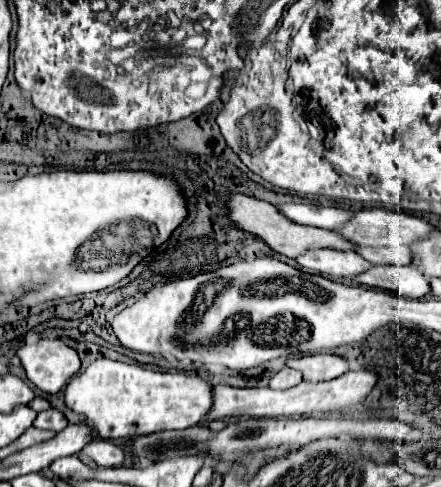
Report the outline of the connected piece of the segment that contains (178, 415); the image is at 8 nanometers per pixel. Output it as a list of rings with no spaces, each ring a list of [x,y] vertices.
[[[98,358],[68,382],[64,404],[92,422],[102,438],[130,438],[200,424],[212,408],[212,384],[184,372],[158,372],[138,364]]]

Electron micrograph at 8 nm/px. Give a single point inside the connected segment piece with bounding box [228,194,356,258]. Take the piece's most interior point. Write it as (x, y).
(255, 216)

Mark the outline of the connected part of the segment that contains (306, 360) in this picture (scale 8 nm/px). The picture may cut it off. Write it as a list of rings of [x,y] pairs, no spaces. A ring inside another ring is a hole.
[[[314,354],[314,356],[288,358],[286,366],[300,370],[304,378],[308,380],[330,380],[348,370],[346,358],[336,356],[336,354]]]

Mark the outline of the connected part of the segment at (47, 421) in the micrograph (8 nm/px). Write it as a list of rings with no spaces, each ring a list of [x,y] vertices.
[[[48,408],[48,410],[42,410],[42,412],[36,414],[34,426],[36,426],[36,428],[42,428],[42,430],[54,430],[54,432],[60,432],[62,428],[68,426],[68,420],[66,420],[64,414],[60,414],[58,410]]]

